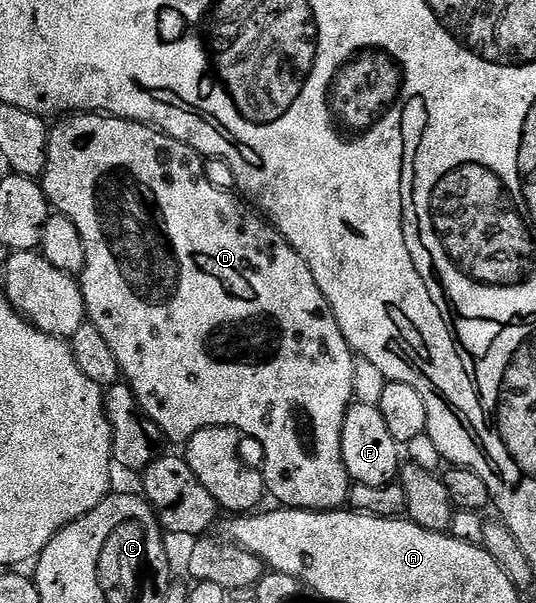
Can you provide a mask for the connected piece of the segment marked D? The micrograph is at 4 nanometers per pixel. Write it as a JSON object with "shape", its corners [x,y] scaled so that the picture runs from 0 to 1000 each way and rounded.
{"shape":[[[187,186],[129,189],[106,204],[97,207],[91,222],[88,275],[73,303],[93,340],[132,362],[132,368],[140,368],[140,381],[147,381],[147,395],[155,395],[162,434],[151,449],[147,469],[164,536],[174,537],[192,561],[200,561],[200,574],[207,574],[207,587],[215,587],[215,600],[222,600],[226,609],[231,635],[244,640],[263,678],[276,687],[282,700],[289,700],[289,706],[297,706],[310,731],[351,733],[381,710],[438,710],[463,728],[466,723],[479,730],[481,740],[494,748],[494,806],[500,821],[511,823],[519,837],[571,842],[576,849],[642,844],[651,834],[655,798],[640,766],[636,728],[640,693],[653,670],[660,668],[662,585],[640,561],[640,547],[632,547],[632,534],[625,534],[625,521],[610,494],[603,494],[603,481],[595,481],[573,434],[565,434],[562,423],[530,391],[519,388],[515,376],[481,357],[463,337],[448,338],[435,318],[410,318],[394,308],[382,294],[382,265],[356,242],[295,219],[276,206],[198,192]]]}

